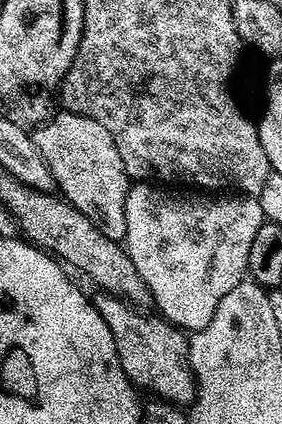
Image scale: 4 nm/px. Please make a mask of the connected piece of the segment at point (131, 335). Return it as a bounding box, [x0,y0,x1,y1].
[93,293,195,405]

